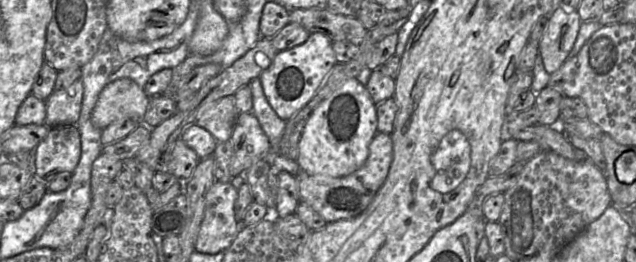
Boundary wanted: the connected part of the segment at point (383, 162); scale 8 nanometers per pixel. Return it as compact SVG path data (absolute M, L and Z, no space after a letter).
M376 133L369 145L368 158L364 165L344 177L309 175L301 170L297 174L300 202L307 203L327 223L352 219L362 214L383 186L393 159L393 143L390 134Z

